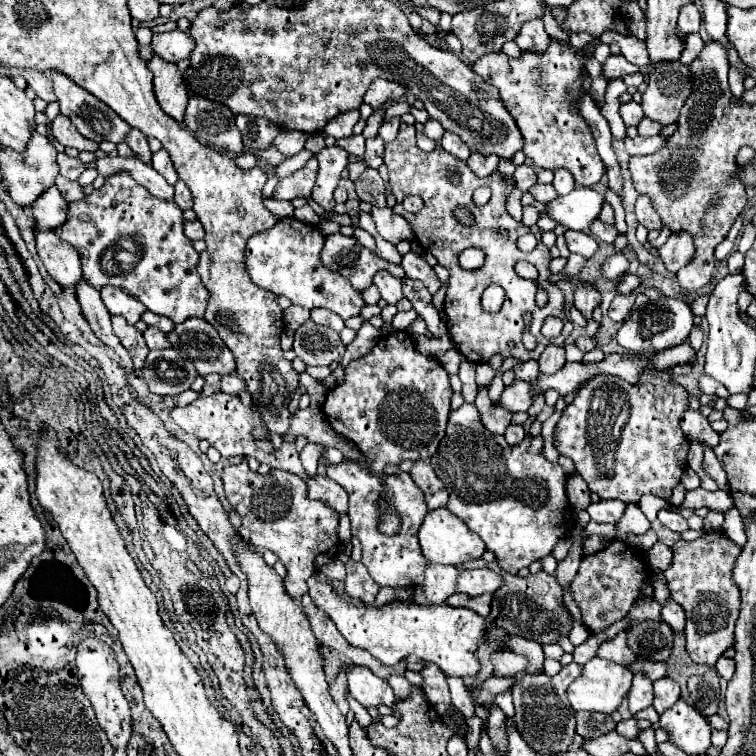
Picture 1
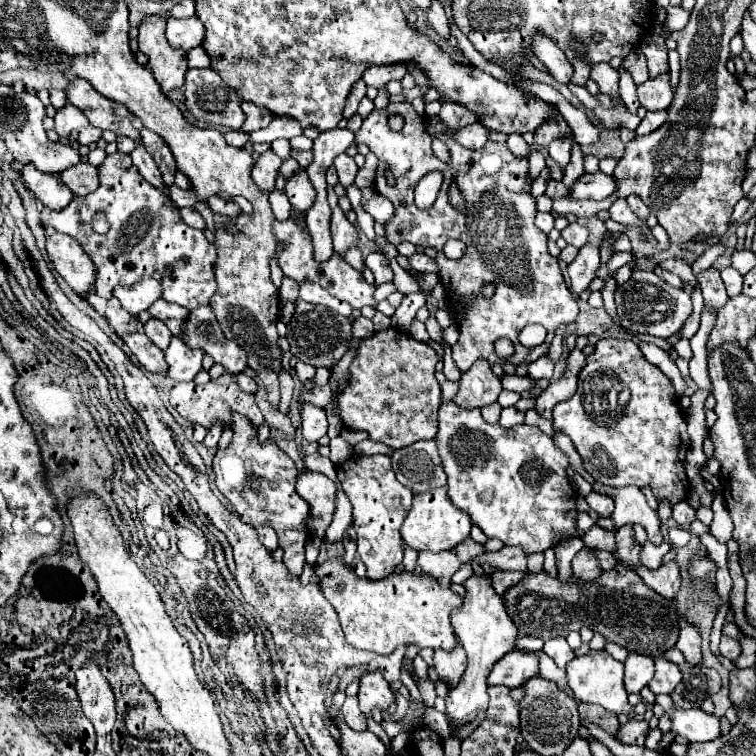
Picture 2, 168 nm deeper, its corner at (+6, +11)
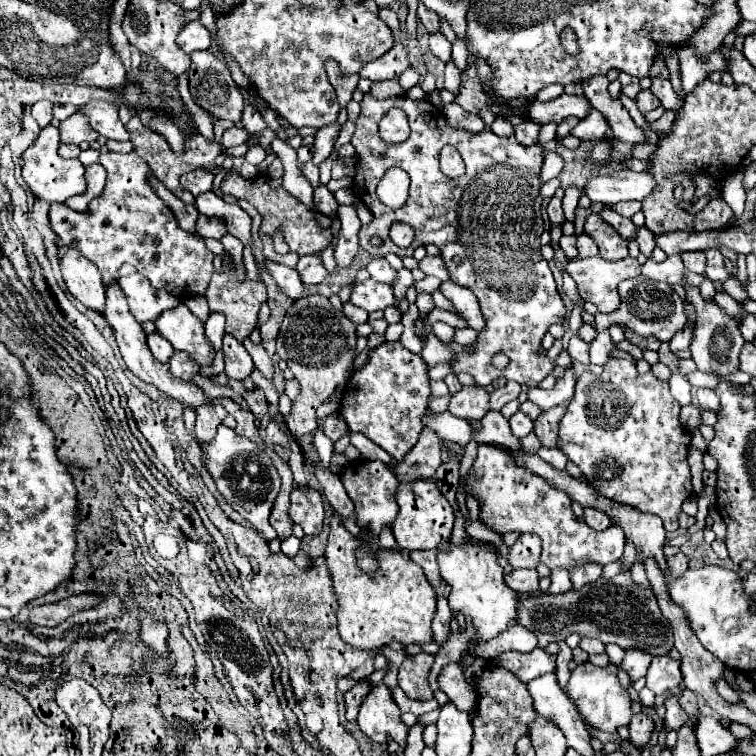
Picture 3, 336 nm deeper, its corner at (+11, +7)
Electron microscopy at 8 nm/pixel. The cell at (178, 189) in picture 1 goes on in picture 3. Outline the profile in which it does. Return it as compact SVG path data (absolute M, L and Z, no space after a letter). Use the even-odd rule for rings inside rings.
M197 169L197 171L191 171L191 173L185 173L181 175L181 187L191 191L195 197L201 195L201 193L207 193L211 191L211 183L213 183L213 175L205 169Z

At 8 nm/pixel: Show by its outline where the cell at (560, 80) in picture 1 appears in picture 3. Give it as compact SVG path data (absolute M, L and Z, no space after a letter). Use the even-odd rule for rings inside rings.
M571 185L571 187L565 189L565 195L563 195L563 211L565 211L565 219L567 221L573 221L575 219L575 209L577 209L579 197L581 197L581 191L577 187Z

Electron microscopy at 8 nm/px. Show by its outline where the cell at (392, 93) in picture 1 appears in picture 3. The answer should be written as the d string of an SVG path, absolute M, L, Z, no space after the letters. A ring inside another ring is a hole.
M395 43L393 49L389 49L389 53L385 53L383 57L371 61L369 65L365 65L359 75L363 79L369 81L387 81L387 79L395 79L399 77L405 69L409 67L407 61L407 47L405 43Z

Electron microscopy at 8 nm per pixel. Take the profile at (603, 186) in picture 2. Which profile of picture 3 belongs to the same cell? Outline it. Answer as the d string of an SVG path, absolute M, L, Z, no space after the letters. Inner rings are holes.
M619 171L613 175L597 175L591 177L583 193L593 201L593 203L605 203L613 205L619 201L643 201L655 181L649 173L635 173L635 171Z

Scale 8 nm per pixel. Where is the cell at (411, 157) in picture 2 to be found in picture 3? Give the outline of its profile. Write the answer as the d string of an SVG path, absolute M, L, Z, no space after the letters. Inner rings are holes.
M369 93L361 101L361 115L355 121L355 127L357 129L351 139L351 145L355 147L355 151L359 151L357 153L359 161L357 161L357 173L355 173L351 189L353 189L355 197L359 201L363 201L369 207L369 211L373 213L373 221L369 225L363 225L359 231L359 245L365 251L369 251L371 255L381 255L381 257L387 253L405 257L405 255L411 255L413 249L417 249L419 245L429 245L429 243L437 245L441 249L441 257L445 261L451 281L461 287L471 289L477 295L481 313L485 317L485 327L479 331L475 343L471 343L473 353L457 353L455 359L451 361L451 371L455 375L469 373L483 387L491 385L497 377L505 377L509 381L517 381L517 383L525 383L525 385L541 383L551 373L555 363L549 361L547 355L539 355L539 343L541 343L543 335L547 333L549 325L563 323L567 317L567 309L557 291L553 273L551 273L547 261L541 257L541 245L539 245L539 237L543 231L541 195L539 195L539 189L543 185L539 179L541 165L543 165L541 145L523 147L523 145L517 145L517 139L513 135L503 139L503 137L497 137L495 133L491 133L489 129L483 129L481 133L457 131L445 123L445 117L429 101L411 101L409 97L391 97L385 101L377 101ZM391 107L403 109L409 117L411 135L403 143L385 143L379 137L379 121ZM445 145L453 145L461 153L463 163L467 165L467 173L459 179L447 179L439 169L439 153ZM389 163L391 163L391 167L401 167L411 179L409 199L401 209L391 209L391 207L383 205L379 201L379 197L375 195L377 183L389 169ZM395 221L403 221L415 229L415 241L407 249L397 247L389 239L389 227ZM373 235L381 237L381 241L383 241L381 247L371 245ZM497 351L505 353L511 359L511 363L507 365L507 369L503 373L499 373L491 365L491 355L495 355Z

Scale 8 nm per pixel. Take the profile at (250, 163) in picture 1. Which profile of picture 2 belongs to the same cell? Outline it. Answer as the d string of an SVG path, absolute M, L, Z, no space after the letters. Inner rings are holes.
M228 131L224 137L226 137L226 143L232 147L244 147L250 141L250 135L244 131Z

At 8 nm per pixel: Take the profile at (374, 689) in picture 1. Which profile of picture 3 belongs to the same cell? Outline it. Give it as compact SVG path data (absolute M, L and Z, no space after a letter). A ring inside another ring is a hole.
M383 683L371 687L367 697L363 699L357 723L369 739L385 743L389 735L401 747L405 747L407 727L401 723L401 711Z

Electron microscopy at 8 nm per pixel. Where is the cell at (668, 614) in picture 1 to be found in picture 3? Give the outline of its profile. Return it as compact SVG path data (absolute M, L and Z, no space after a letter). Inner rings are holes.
M677 553L677 555L669 557L667 569L669 569L671 577L681 577L687 571L687 557L683 553Z

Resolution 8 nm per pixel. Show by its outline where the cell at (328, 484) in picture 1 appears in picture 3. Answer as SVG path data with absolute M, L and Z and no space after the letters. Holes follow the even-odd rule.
M305 487L291 491L291 509L289 517L303 527L305 535L317 535L323 529L323 497L319 491Z

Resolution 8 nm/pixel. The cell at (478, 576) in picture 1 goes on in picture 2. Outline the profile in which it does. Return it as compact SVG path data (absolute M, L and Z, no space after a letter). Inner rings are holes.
M504 547L494 553L486 553L474 559L474 565L482 565L488 561L490 565L502 569L502 571L526 571L528 565L528 553L524 549L514 549L514 547Z

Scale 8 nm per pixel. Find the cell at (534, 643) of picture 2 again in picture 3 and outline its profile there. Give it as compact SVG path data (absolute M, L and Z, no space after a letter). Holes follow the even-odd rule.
M511 623L507 631L499 633L495 639L481 643L477 647L477 655L491 659L497 657L497 653L505 653L505 651L533 651L537 647L537 637L533 637L533 633L529 633L525 627Z

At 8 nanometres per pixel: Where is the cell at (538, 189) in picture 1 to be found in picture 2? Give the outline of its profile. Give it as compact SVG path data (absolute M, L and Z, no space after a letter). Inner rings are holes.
M552 179L552 181L548 183L546 195L548 195L550 199L560 199L560 197L566 197L566 195L568 195L568 189L564 187L564 183L558 183L558 181Z

